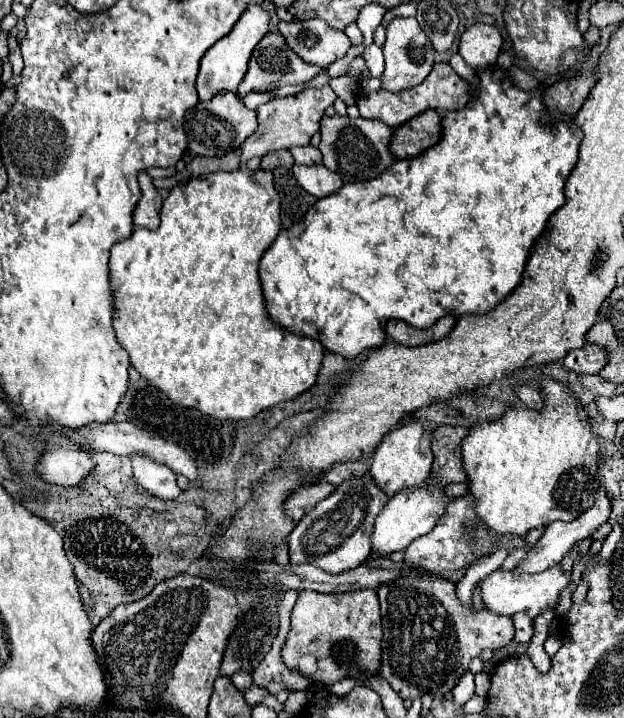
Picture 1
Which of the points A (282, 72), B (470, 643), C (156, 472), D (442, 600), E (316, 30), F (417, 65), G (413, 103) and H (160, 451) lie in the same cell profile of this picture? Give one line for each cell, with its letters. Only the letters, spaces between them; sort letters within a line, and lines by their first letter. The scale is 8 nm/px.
A
B D
C
E
F
G
H

